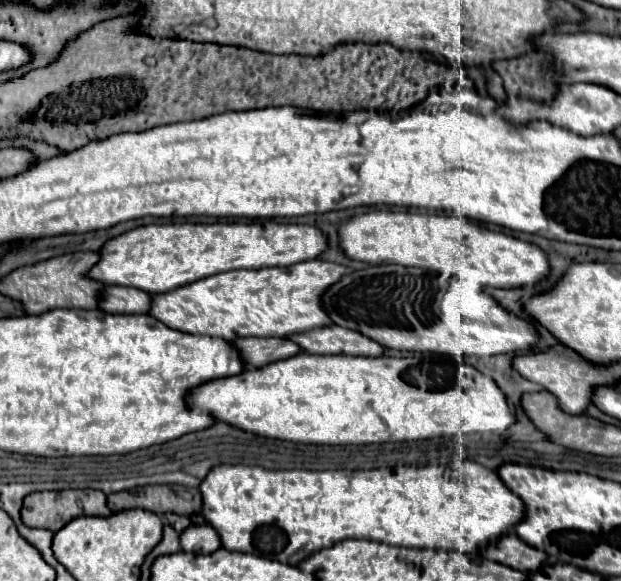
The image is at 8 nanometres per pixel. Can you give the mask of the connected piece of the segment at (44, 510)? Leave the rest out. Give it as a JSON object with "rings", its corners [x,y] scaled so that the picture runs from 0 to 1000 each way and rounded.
{"rings":[[[95,843],[95,847],[53,847],[37,857],[34,895],[47,909],[72,909],[92,916],[124,888],[179,888],[179,881],[172,878],[172,854],[163,843]]]}

